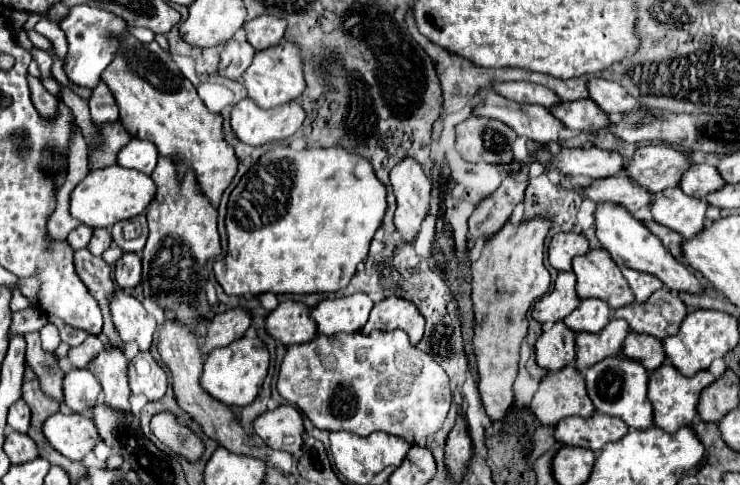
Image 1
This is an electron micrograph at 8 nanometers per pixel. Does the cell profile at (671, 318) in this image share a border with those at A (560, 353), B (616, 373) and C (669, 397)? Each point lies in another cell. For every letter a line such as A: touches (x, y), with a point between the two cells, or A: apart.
A: apart
B: apart
C: apart

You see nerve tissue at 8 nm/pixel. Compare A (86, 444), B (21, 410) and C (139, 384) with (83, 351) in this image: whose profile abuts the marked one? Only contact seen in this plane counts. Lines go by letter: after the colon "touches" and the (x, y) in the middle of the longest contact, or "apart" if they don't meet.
A: apart
B: apart
C: apart

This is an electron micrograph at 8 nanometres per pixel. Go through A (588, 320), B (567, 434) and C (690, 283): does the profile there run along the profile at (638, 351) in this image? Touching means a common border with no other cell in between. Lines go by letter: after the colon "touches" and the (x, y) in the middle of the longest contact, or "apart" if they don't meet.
A: apart
B: apart
C: apart

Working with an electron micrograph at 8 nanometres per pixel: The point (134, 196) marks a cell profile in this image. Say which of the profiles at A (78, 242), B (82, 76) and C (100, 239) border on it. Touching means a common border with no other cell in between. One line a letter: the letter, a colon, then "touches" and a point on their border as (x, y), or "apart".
A: touches (86, 225)
B: apart
C: touches (102, 227)

